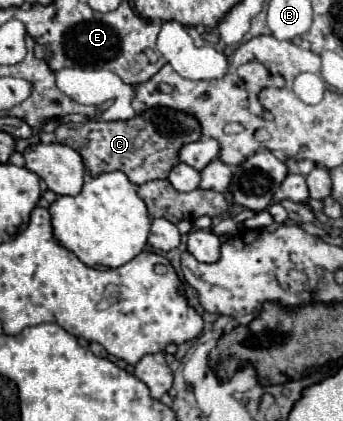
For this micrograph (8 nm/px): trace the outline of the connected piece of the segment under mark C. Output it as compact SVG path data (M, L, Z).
M149 108L143 114L137 114L135 118L125 120L125 122L79 122L79 124L67 122L67 124L59 124L59 128L55 130L55 138L59 144L71 146L73 150L77 150L81 154L89 176L99 176L103 172L121 170L129 178L131 184L139 186L139 184L145 184L151 180L167 178L171 168L175 164L179 164L181 146L201 140L201 126L199 126L197 118L187 112L179 112L173 108Z

